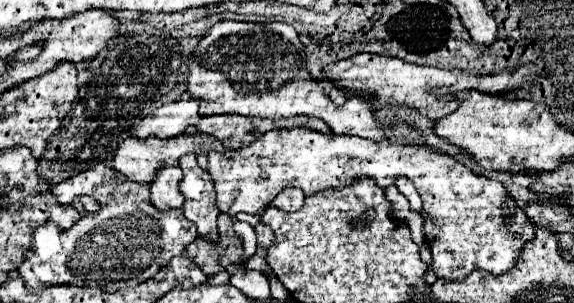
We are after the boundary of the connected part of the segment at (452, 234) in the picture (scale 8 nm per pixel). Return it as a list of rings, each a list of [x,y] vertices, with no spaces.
[[[282,128],[282,130],[266,132],[260,138],[256,138],[252,144],[242,146],[238,150],[234,148],[226,152],[212,150],[208,154],[208,172],[214,180],[216,206],[220,208],[220,212],[226,212],[230,216],[238,212],[258,214],[266,210],[270,202],[278,196],[278,192],[286,186],[298,186],[304,194],[316,194],[328,188],[350,186],[360,176],[372,178],[380,188],[394,186],[398,176],[406,176],[422,196],[422,210],[420,210],[420,216],[424,220],[422,232],[432,250],[432,270],[436,272],[438,278],[444,278],[444,280],[464,280],[476,268],[488,270],[494,276],[504,274],[506,270],[516,266],[520,252],[536,232],[536,226],[532,224],[532,220],[516,204],[516,200],[510,196],[510,192],[502,182],[478,176],[470,168],[454,160],[452,156],[432,152],[428,148],[392,146],[390,142],[372,142],[358,136],[336,136],[336,134],[326,136],[320,132],[312,132],[310,128]]]

